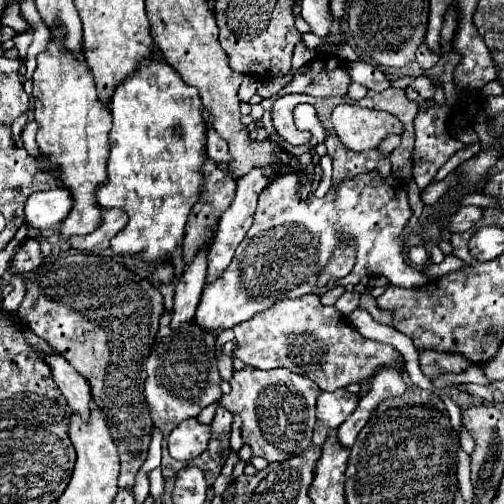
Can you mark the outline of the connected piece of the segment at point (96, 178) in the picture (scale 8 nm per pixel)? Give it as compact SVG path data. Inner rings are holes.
M52 37L50 45L46 51L42 51L38 55L38 67L34 71L34 99L36 99L36 123L38 123L38 147L40 153L50 157L52 165L50 169L60 169L62 175L62 183L66 185L66 189L70 189L72 197L74 197L74 209L70 211L70 217L66 217L62 221L62 235L68 239L70 235L86 235L92 233L92 229L96 229L102 221L100 217L100 209L96 205L96 187L100 183L106 181L106 161L108 161L108 131L112 127L112 117L110 117L110 109L106 109L104 105L100 105L98 101L98 93L94 87L94 79L90 73L90 67L86 65L84 57L74 57L70 55L64 47L62 41L56 41L56 37Z

